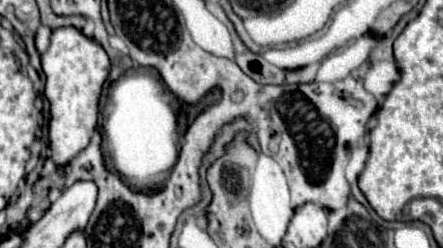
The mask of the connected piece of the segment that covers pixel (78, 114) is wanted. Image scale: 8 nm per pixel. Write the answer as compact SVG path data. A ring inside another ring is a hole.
M58 27L52 31L50 47L42 55L46 73L44 95L50 101L50 149L56 163L68 163L90 141L98 125L98 103L104 81L110 75L108 53L94 39L88 39L76 27Z

